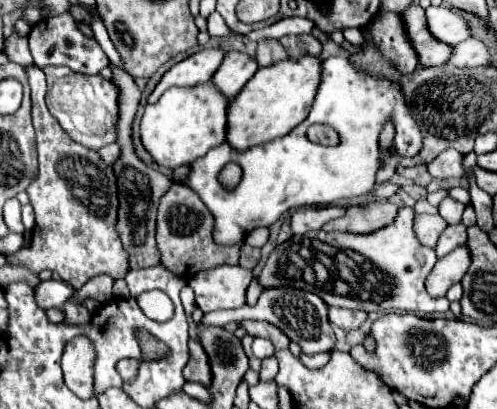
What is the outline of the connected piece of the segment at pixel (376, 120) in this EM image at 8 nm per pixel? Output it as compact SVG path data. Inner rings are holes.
M327 58L323 62L323 76L313 108L297 128L287 136L243 152L231 148L227 142L217 146L191 164L185 184L201 196L215 216L215 242L239 244L251 230L271 226L287 210L303 206L343 205L344 200L369 194L383 160L379 150L379 132L387 118L393 118L397 126L397 154L417 156L423 148L423 136L407 110L407 102L399 86L383 76L351 66L349 58ZM311 124L329 124L335 128L341 136L339 146L329 148L313 144L307 138L307 128ZM227 162L237 162L243 168L243 180L235 190L221 188L217 180L217 174Z

